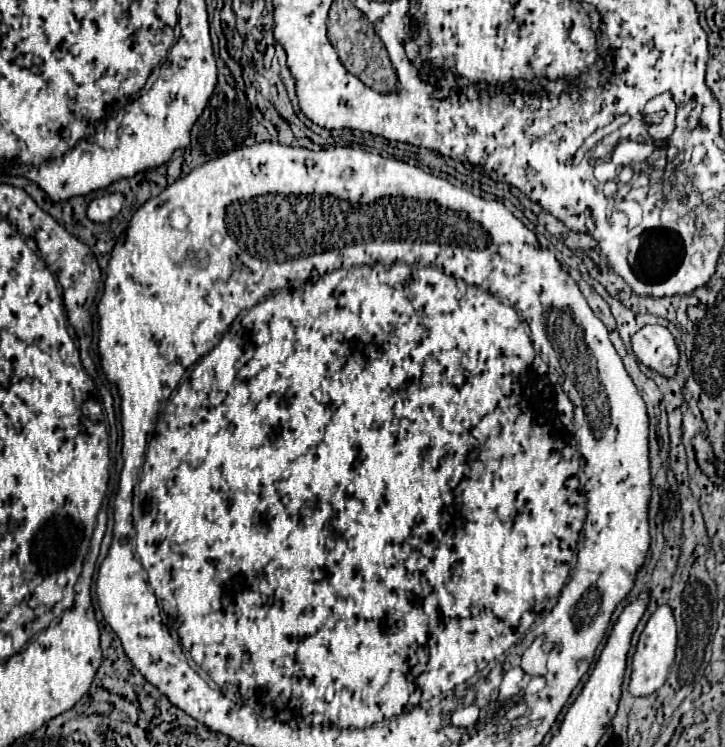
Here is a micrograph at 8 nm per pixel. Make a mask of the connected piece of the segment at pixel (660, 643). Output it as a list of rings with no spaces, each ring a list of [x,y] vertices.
[[[660,605],[652,617],[648,619],[636,653],[634,653],[634,661],[632,661],[632,681],[628,685],[628,691],[634,697],[644,697],[644,695],[652,695],[656,689],[660,689],[666,681],[666,673],[670,669],[670,665],[674,663],[674,653],[676,653],[676,621],[672,615],[670,605]]]

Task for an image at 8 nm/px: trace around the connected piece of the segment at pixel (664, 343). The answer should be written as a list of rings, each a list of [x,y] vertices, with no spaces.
[[[646,325],[632,335],[632,349],[640,363],[672,377],[678,365],[678,345],[662,325]]]

